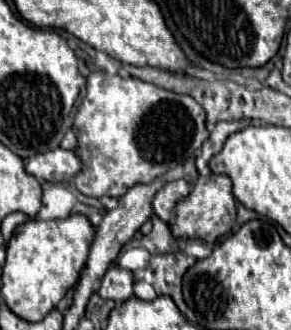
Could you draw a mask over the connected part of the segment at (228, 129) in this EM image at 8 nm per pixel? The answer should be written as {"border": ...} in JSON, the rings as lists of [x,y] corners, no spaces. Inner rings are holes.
{"border":[[[246,119],[246,121],[222,121],[222,123],[218,123],[218,125],[214,127],[214,131],[210,133],[208,141],[204,141],[200,155],[196,158],[195,165],[197,170],[200,173],[205,171],[208,168],[208,163],[212,155],[220,153],[220,149],[222,149],[222,145],[224,145],[224,141],[228,139],[228,135],[240,131],[240,129],[246,127],[248,123],[252,123],[252,121]]]}

